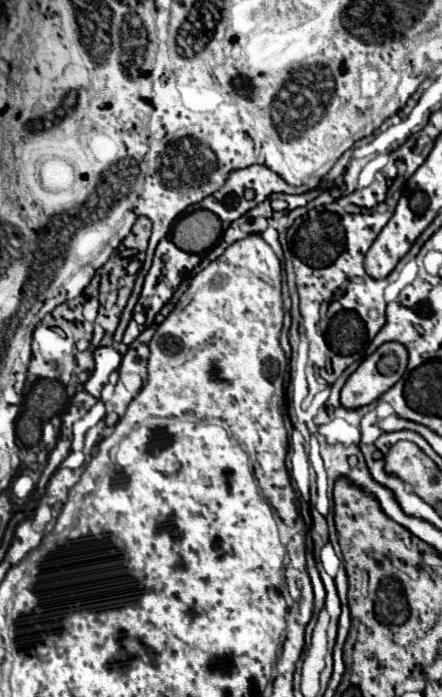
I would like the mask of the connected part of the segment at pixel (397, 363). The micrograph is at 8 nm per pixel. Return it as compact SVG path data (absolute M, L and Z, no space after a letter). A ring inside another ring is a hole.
M382 343L370 357L366 357L360 367L348 377L348 381L342 387L342 405L348 409L356 409L362 405L370 405L376 399L380 399L380 395L384 395L406 371L408 365L408 351L402 343Z

